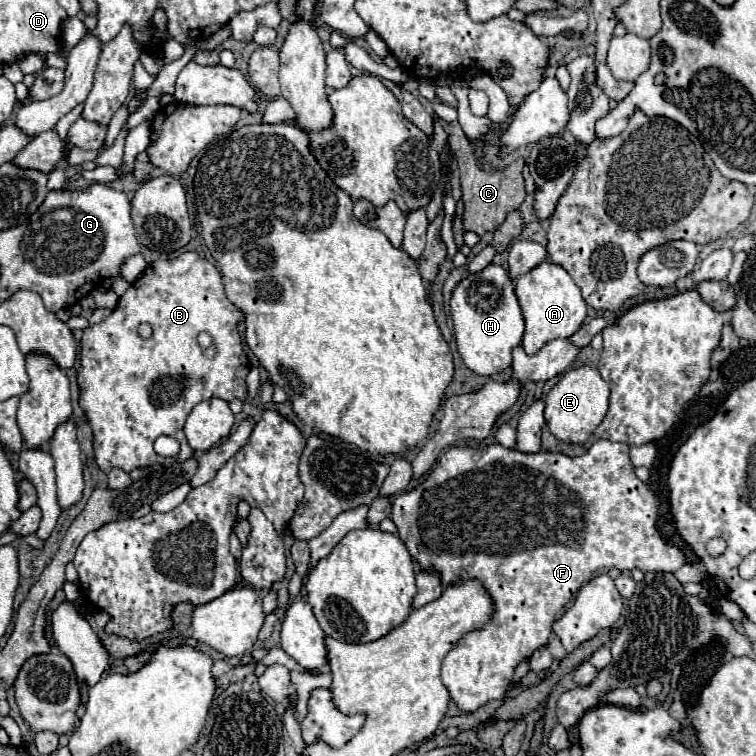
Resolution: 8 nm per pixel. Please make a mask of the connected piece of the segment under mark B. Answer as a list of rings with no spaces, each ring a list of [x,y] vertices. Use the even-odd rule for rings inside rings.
[[[187,251],[175,259],[158,259],[151,263],[143,275],[119,297],[113,313],[105,321],[83,331],[81,369],[77,373],[77,381],[81,385],[79,405],[93,429],[95,461],[103,473],[109,473],[113,467],[133,471],[153,463],[167,463],[165,457],[159,457],[153,451],[153,443],[159,435],[167,435],[179,441],[181,451],[175,461],[181,463],[189,459],[193,451],[183,435],[183,425],[191,409],[211,397],[219,397],[223,401],[249,399],[245,383],[249,373],[249,359],[243,351],[241,335],[237,329],[243,319],[243,311],[235,307],[223,293],[223,277],[219,269],[207,257]],[[141,323],[153,325],[151,339],[139,337],[137,327]],[[203,331],[213,337],[215,357],[207,357],[197,343],[197,335]]]

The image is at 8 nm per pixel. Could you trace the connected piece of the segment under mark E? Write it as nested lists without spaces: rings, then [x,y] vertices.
[[[577,367],[561,375],[561,379],[545,395],[545,421],[551,433],[563,443],[585,443],[609,409],[609,385],[597,369]]]

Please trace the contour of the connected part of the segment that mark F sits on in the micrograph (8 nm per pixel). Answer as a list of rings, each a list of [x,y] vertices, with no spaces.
[[[595,441],[587,453],[583,453],[581,457],[567,457],[563,453],[521,453],[517,449],[507,449],[501,447],[497,443],[493,445],[477,445],[477,447],[469,447],[469,445],[457,445],[457,447],[449,447],[445,453],[441,453],[433,465],[433,469],[429,471],[427,479],[421,481],[415,489],[405,491],[405,493],[397,493],[393,495],[393,523],[397,525],[397,535],[399,539],[407,545],[411,557],[415,559],[419,571],[435,571],[441,577],[443,587],[455,585],[459,581],[467,581],[467,579],[475,579],[483,585],[483,589],[489,593],[491,601],[493,601],[493,615],[491,619],[481,627],[481,629],[473,629],[469,633],[465,633],[457,645],[445,655],[443,665],[441,665],[441,681],[449,691],[451,701],[461,709],[461,711],[477,711],[481,705],[493,701],[493,699],[501,699],[507,685],[511,683],[513,677],[513,669],[531,657],[531,653],[543,645],[547,645],[553,621],[557,617],[557,613],[571,601],[573,595],[577,595],[577,591],[595,577],[595,573],[607,571],[611,567],[617,567],[621,573],[633,571],[635,567],[641,569],[643,573],[653,571],[653,573],[675,573],[679,567],[683,567],[685,563],[685,555],[679,547],[675,545],[667,545],[659,531],[657,531],[657,507],[659,501],[655,497],[655,493],[635,477],[633,473],[633,465],[629,461],[629,447],[623,443],[613,443],[613,441]]]

